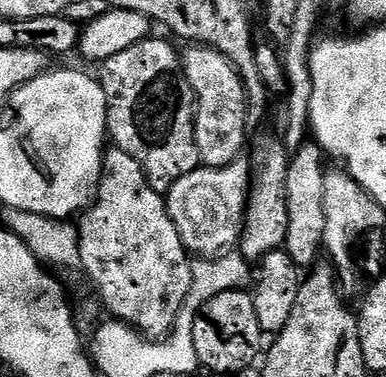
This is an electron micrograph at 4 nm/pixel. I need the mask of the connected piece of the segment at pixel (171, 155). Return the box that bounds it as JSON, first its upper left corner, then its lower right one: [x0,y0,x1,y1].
[100,40,200,195]

